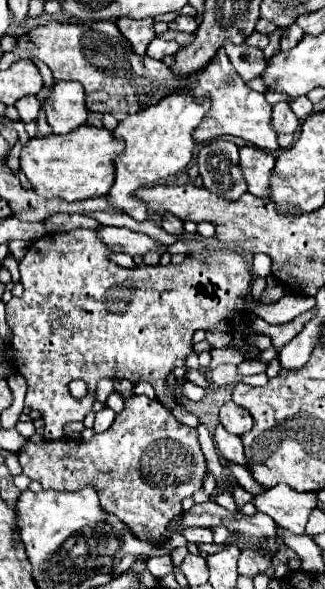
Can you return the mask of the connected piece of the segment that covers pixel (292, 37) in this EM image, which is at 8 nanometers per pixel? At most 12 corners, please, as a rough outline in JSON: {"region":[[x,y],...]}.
{"region":[[294,23],[282,35],[282,51],[294,47],[304,31]]}

